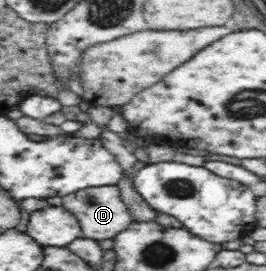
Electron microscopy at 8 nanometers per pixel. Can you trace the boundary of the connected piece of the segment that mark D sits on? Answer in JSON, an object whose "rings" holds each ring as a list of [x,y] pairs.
{"rings":[[[116,185],[79,190],[64,196],[62,206],[80,220],[84,236],[92,240],[114,238],[133,220]]]}

